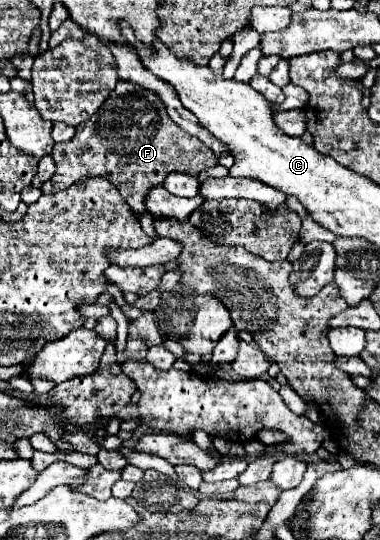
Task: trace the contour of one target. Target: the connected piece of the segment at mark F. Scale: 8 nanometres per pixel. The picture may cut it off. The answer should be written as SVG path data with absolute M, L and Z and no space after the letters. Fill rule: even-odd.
M119 81L113 95L101 105L101 111L81 123L71 141L55 143L51 155L57 171L41 187L45 195L59 193L81 177L101 175L119 187L135 217L147 211L145 197L153 187L165 181L165 175L181 171L197 177L201 171L217 165L217 155L197 137L181 131L181 127L169 119L155 93L129 81Z

